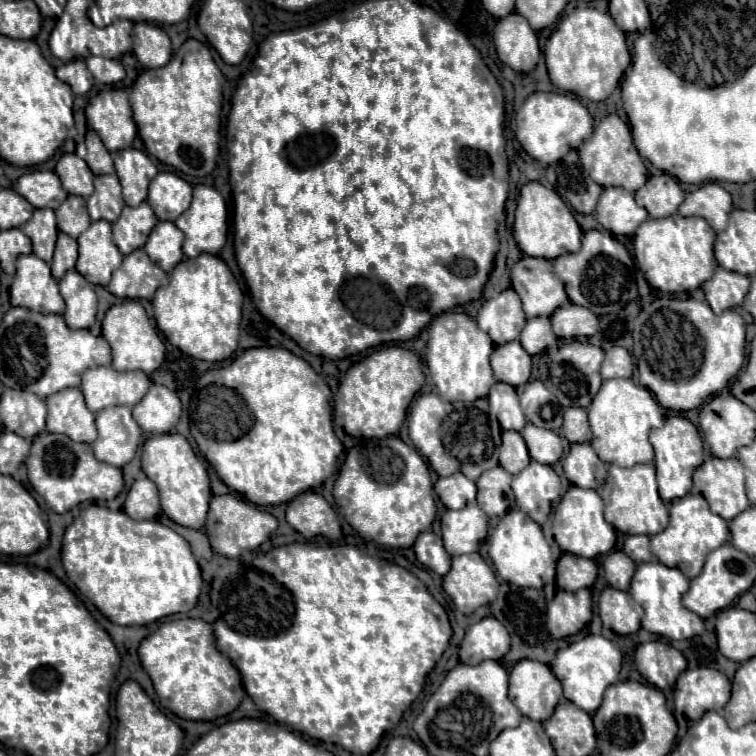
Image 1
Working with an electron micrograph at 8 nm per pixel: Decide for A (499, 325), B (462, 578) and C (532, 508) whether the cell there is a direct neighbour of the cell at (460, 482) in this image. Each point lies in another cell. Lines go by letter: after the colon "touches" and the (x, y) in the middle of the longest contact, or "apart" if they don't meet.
A: apart
B: apart
C: apart

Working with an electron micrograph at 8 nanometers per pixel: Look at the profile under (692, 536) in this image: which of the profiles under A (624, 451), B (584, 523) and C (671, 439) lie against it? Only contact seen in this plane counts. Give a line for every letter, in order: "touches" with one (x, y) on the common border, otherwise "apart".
A: apart
B: apart
C: touches (679, 497)

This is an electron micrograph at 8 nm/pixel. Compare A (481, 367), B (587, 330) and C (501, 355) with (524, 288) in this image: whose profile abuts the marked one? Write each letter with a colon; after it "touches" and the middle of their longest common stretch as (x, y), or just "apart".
A: apart
B: touches (558, 308)
C: apart

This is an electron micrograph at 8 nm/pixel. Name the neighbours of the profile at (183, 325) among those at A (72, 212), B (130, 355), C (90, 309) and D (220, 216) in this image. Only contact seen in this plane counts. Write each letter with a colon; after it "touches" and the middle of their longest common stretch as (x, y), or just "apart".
A: apart
B: touches (162, 338)
C: apart
D: touches (201, 253)

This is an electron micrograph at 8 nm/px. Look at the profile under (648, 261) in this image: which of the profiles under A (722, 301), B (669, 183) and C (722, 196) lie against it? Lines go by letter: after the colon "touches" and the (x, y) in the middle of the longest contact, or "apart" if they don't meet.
A: touches (711, 276)
B: touches (662, 217)
C: touches (700, 217)

